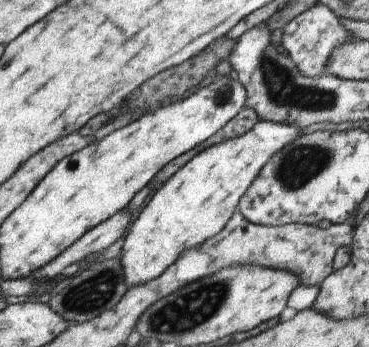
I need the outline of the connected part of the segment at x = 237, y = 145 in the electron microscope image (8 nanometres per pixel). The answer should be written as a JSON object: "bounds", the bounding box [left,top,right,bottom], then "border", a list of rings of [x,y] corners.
{"bounds":[121,120,308,288],"border":[[[258,120],[255,124],[254,128],[251,128],[249,132],[245,132],[243,136],[237,136],[231,138],[231,140],[223,140],[221,143],[206,145],[205,148],[201,150],[201,152],[197,152],[197,156],[193,156],[183,168],[179,168],[177,172],[173,174],[173,177],[170,180],[167,180],[165,184],[163,184],[155,194],[153,194],[153,198],[147,202],[147,206],[139,212],[139,216],[137,216],[136,220],[133,220],[133,224],[131,224],[131,228],[129,228],[129,234],[125,236],[125,240],[123,240],[123,250],[121,260],[121,267],[123,268],[123,272],[125,272],[125,284],[127,284],[128,288],[131,286],[136,286],[137,284],[144,284],[145,282],[150,282],[155,278],[161,276],[171,264],[175,263],[175,260],[179,258],[179,256],[188,249],[197,248],[205,240],[209,240],[209,238],[213,238],[213,236],[217,236],[223,228],[228,224],[229,220],[231,220],[231,216],[238,211],[238,206],[241,198],[245,194],[245,190],[250,188],[251,184],[253,184],[253,180],[257,178],[257,174],[260,174],[261,168],[267,164],[277,154],[281,152],[281,148],[285,148],[287,144],[291,144],[293,140],[299,138],[303,132],[308,130],[302,130],[297,128],[297,124],[285,124],[285,122],[276,122],[271,120]]]}

